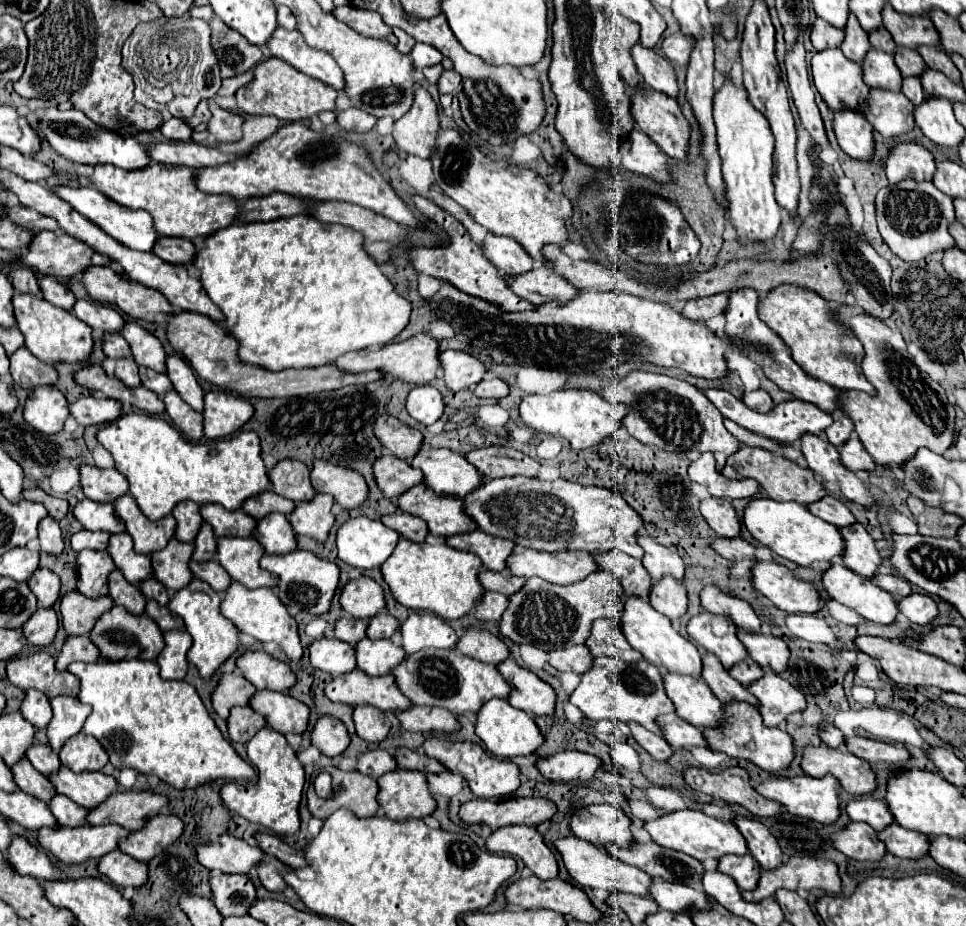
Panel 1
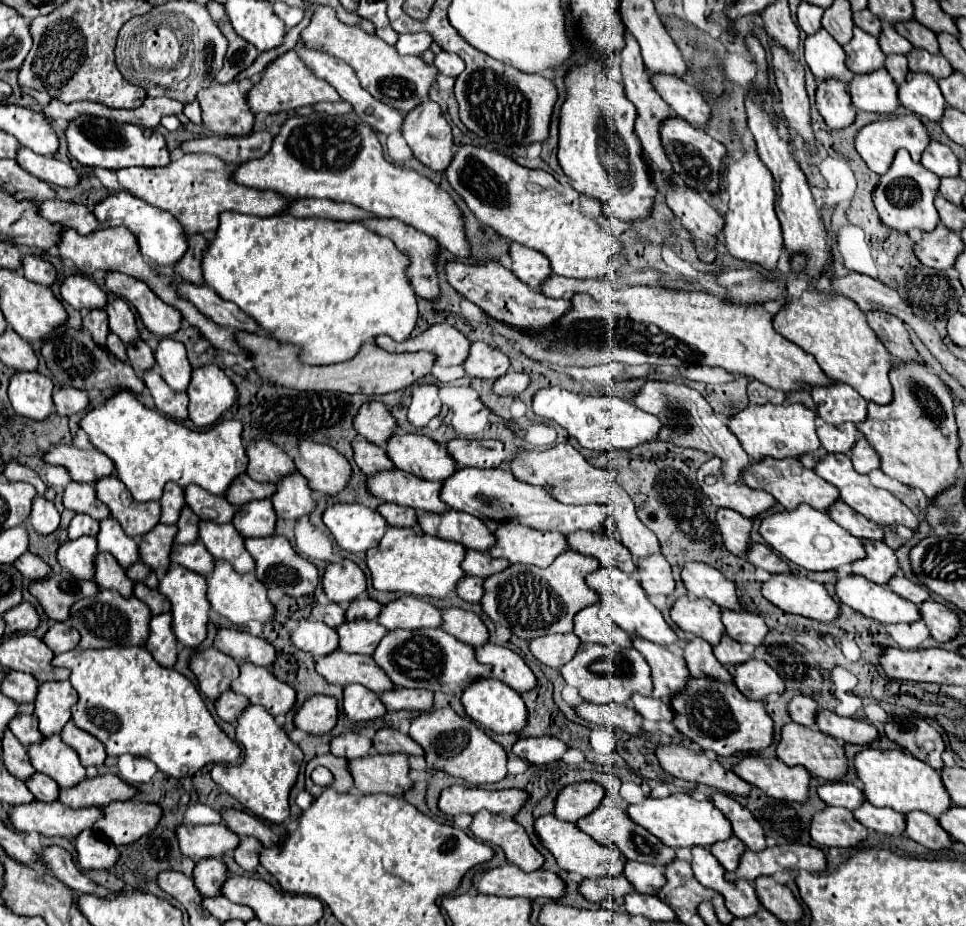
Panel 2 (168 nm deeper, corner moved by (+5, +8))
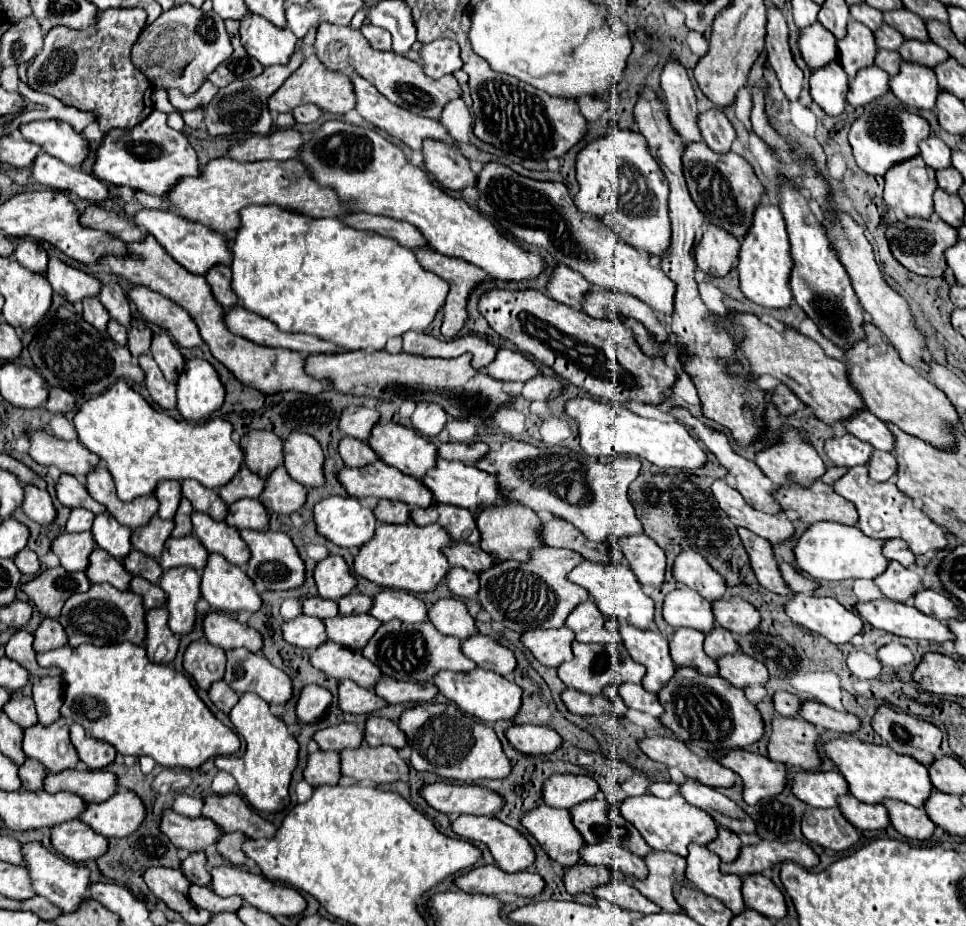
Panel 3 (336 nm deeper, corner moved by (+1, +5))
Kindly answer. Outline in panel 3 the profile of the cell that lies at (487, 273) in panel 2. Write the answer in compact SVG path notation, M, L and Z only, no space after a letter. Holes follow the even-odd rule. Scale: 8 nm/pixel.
M491 290L487 292L481 302L479 310L489 322L489 326L503 338L511 340L517 344L521 352L531 354L535 360L551 366L561 378L569 380L577 388L583 388L595 398L607 398L617 404L627 404L627 402L637 402L637 404L651 404L659 406L665 400L665 392L671 390L677 382L677 370L669 368L661 356L647 356L633 332L623 326L619 320L595 320L587 316L581 310L567 308L555 300L551 300L547 294L537 292L537 290L525 290L525 292L511 292L511 290Z

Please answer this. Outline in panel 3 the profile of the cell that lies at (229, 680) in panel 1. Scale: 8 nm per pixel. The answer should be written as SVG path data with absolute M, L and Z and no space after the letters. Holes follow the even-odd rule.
M191 642L183 656L183 668L201 690L209 690L215 680L223 680L225 652L209 642Z

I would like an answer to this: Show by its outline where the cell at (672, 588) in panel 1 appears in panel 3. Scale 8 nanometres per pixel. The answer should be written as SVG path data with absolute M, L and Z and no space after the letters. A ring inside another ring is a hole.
M635 534L623 540L615 540L615 536L611 536L609 540L615 548L619 548L625 562L635 572L639 584L649 584L655 588L663 584L665 552L647 534Z

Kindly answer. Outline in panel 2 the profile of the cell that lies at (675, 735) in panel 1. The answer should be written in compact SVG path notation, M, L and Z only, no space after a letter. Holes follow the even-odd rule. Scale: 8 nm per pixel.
M633 695L633 707L649 721L673 721L673 715L675 715L665 701L659 701L655 697Z

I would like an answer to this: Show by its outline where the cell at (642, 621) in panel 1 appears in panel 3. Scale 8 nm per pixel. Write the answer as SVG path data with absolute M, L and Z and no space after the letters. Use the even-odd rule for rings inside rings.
M583 560L581 564L577 564L567 578L571 582L575 582L577 586L583 586L589 596L593 598L593 602L597 604L597 608L607 616L607 618L621 618L637 628L649 628L653 624L653 600L649 596L643 594L641 584L637 582L633 570L627 564L615 562L615 564L597 564L597 562L587 562Z

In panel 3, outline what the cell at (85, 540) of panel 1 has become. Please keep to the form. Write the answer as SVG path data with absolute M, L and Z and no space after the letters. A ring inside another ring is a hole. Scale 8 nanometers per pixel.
M73 508L69 518L67 518L67 532L75 534L75 532L89 530L91 524L93 524L93 518L95 518L93 512L89 512L85 508Z

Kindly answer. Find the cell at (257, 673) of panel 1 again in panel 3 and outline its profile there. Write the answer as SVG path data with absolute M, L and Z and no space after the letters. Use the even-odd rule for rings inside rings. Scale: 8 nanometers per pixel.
M209 612L203 620L203 632L211 644L215 644L223 650L243 646L251 652L259 652L263 648L261 634L255 628L251 628L249 624L241 624L239 620L235 620L229 614Z

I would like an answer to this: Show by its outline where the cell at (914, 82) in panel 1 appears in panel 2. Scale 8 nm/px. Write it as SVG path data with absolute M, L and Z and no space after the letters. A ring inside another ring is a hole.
M887 55L885 69L887 69L889 75L895 79L895 83L901 85L901 83L907 79L907 75L909 75L907 57L905 57L905 55Z

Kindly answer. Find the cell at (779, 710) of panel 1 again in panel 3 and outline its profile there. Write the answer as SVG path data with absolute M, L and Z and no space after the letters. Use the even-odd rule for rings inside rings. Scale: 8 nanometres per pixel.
M743 652L719 658L717 666L719 666L719 676L725 678L735 688L745 688L751 684L765 684L769 680L767 668Z

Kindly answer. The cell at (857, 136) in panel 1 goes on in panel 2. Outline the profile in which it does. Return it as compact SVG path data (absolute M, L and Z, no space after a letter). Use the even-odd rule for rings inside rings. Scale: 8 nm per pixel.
M835 79L817 83L817 111L831 129L845 129L855 121L855 107L851 103L847 85Z

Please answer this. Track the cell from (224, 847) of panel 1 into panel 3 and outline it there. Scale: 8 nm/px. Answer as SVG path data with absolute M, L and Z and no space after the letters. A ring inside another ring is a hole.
M163 810L159 830L177 846L187 852L199 852L215 844L221 836L221 830L215 822L199 816L187 818L173 810Z

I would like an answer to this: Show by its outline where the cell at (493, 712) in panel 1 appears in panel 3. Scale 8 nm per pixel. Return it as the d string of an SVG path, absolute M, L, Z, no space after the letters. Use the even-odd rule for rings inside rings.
M479 666L471 672L447 672L447 670L437 672L433 682L449 702L455 702L463 712L467 712L483 722L511 720L521 706L519 686L515 686L505 676L499 676L497 672L489 672L489 670L479 668Z

